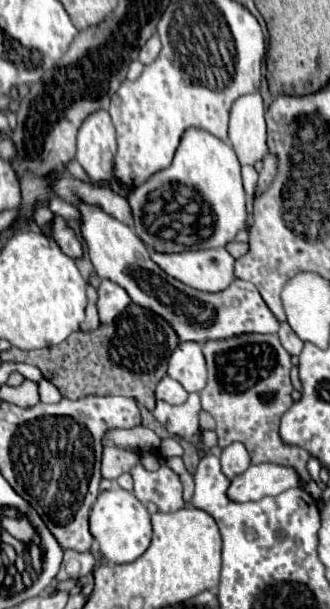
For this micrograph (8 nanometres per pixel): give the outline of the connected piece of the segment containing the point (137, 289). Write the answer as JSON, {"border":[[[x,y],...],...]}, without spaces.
{"border":[[[76,204],[80,212],[80,234],[88,248],[88,256],[94,264],[94,270],[100,278],[108,278],[120,284],[132,302],[162,314],[174,330],[178,330],[180,340],[192,342],[206,342],[210,338],[232,338],[244,332],[258,332],[258,334],[276,334],[280,328],[278,318],[270,312],[266,302],[262,300],[260,292],[252,282],[234,280],[226,290],[208,294],[194,290],[180,280],[168,276],[152,258],[144,242],[134,234],[130,226],[116,220],[114,216],[102,212],[100,206]]]}

